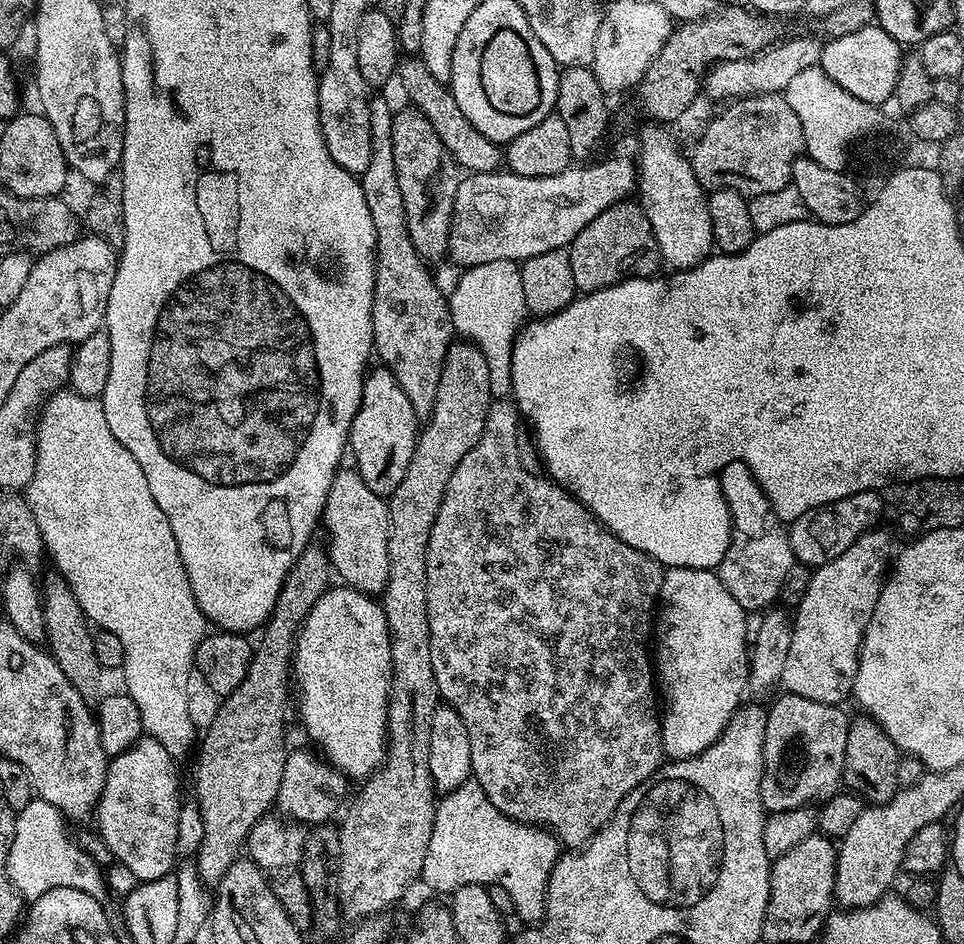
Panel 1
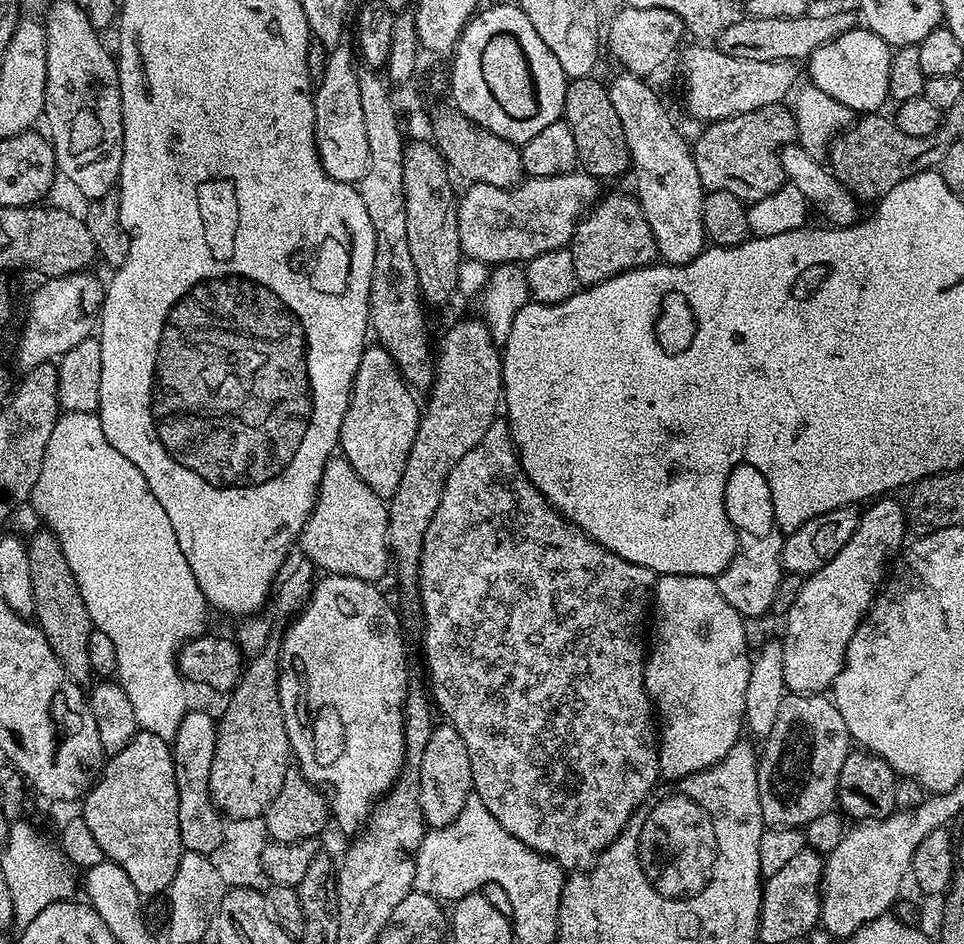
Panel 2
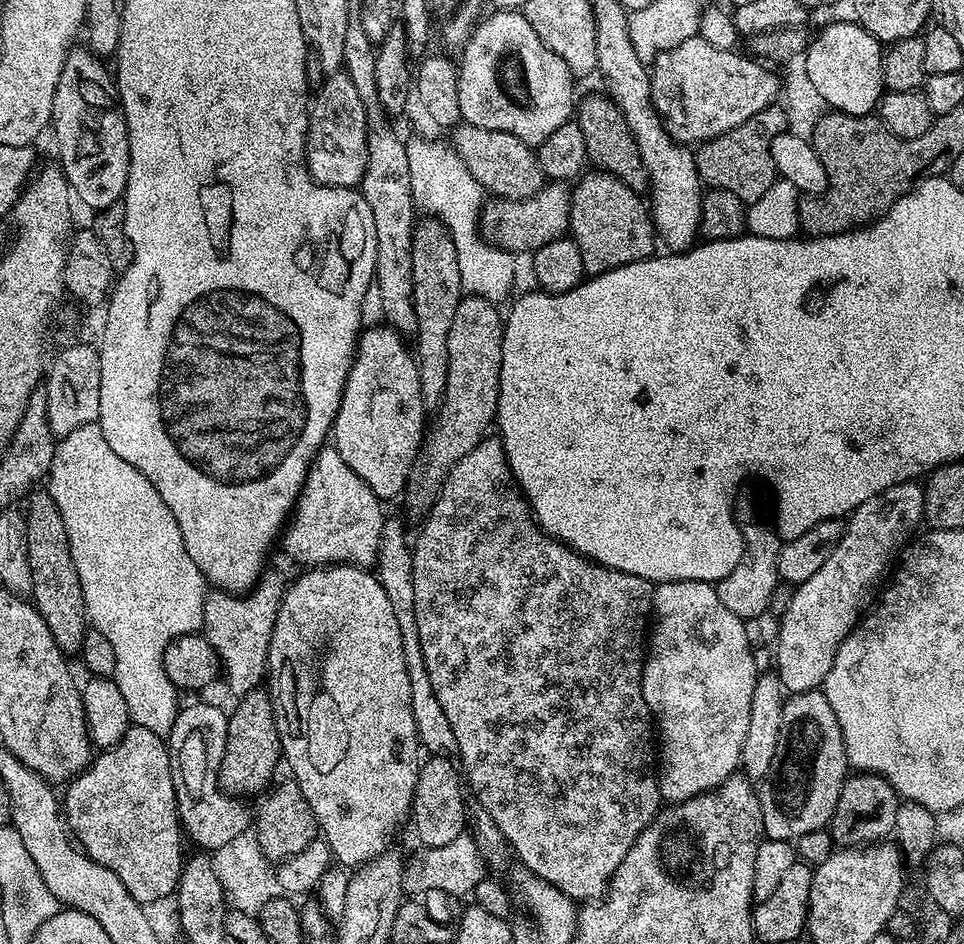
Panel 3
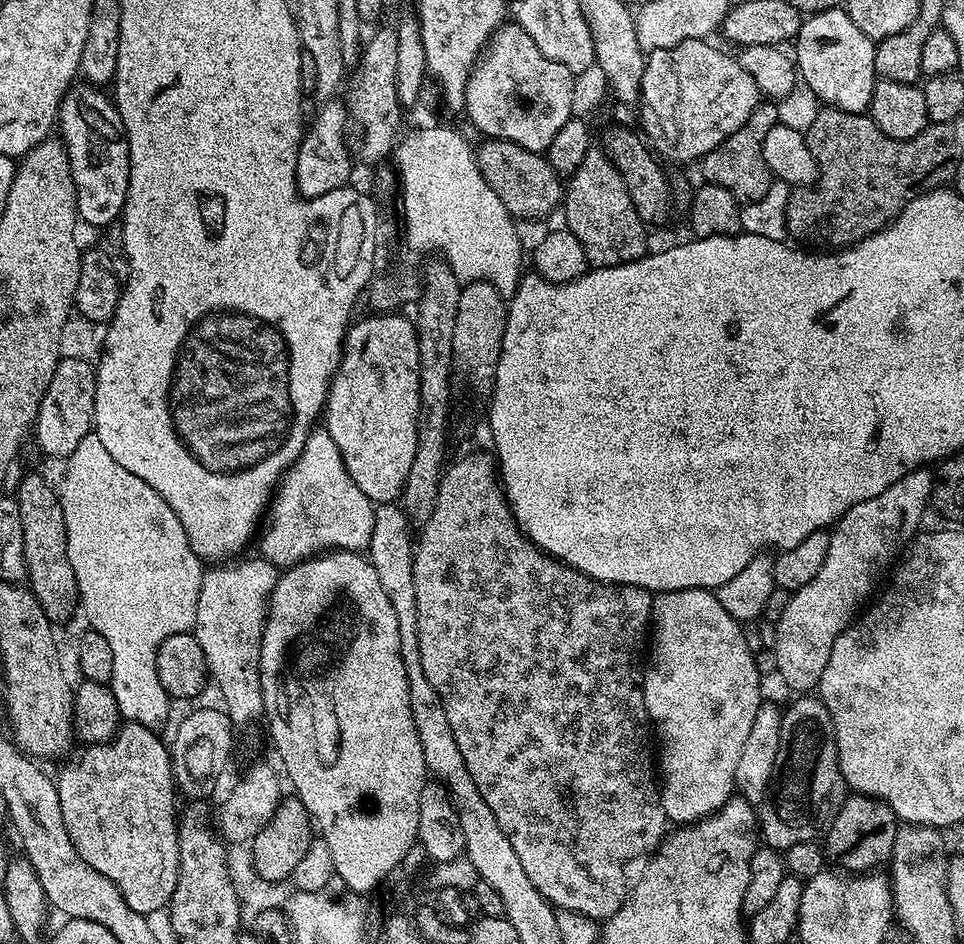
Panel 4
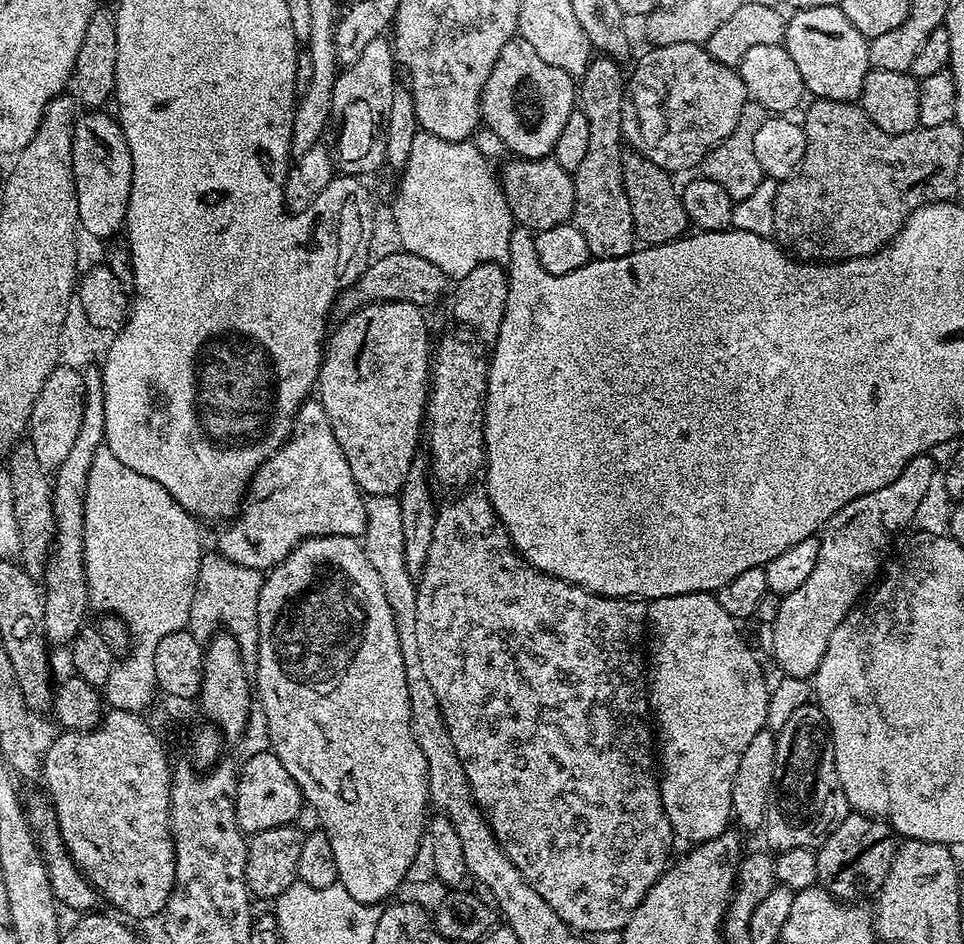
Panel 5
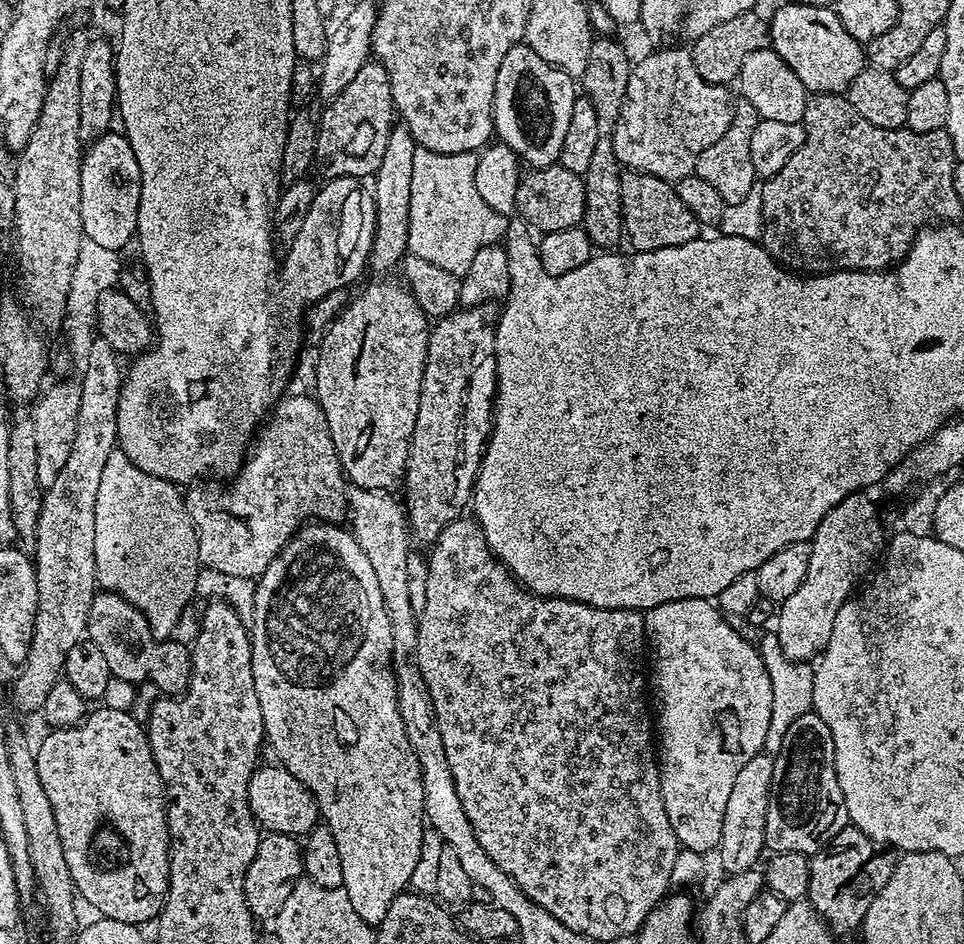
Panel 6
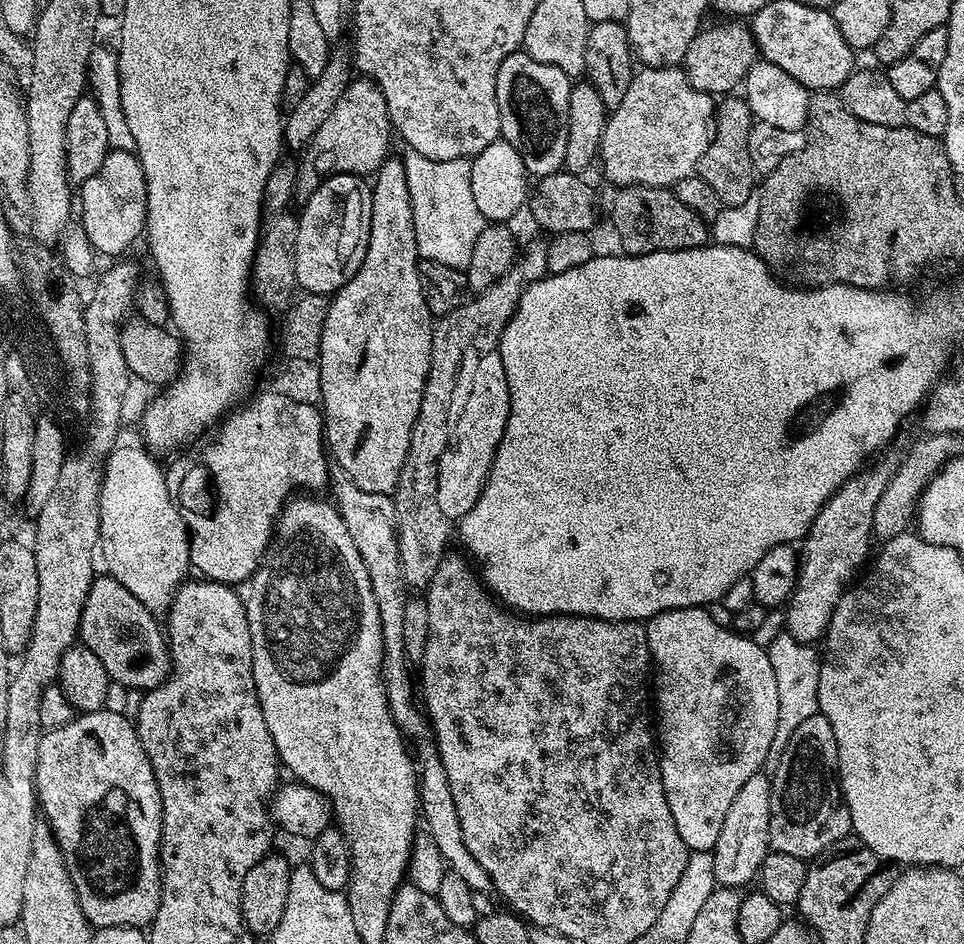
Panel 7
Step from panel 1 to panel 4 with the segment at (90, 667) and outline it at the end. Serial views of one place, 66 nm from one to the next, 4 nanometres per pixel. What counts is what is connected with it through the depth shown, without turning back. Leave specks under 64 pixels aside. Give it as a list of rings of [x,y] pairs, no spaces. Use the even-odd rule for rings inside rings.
[[[32,472],[21,478],[14,495],[18,502],[18,514],[22,514],[22,538],[26,542],[27,587],[38,598],[48,620],[68,620],[72,611],[77,611],[78,593],[74,566],[70,566],[68,557],[66,518],[57,489],[48,485],[46,477]]]

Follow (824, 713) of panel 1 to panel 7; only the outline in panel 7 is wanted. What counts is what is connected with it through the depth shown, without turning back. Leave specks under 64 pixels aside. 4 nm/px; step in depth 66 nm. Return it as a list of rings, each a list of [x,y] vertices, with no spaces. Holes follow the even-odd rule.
[[[817,714],[806,718],[806,722],[790,734],[782,758],[775,761],[776,773],[773,771],[770,776],[772,797],[768,843],[771,851],[794,854],[808,862],[852,832],[850,810],[840,790],[837,758],[834,730],[824,716]]]

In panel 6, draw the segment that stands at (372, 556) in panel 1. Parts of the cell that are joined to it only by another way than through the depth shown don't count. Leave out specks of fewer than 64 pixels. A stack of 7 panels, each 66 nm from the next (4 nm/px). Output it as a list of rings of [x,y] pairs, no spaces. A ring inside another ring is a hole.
[[[288,394],[277,400],[250,455],[229,484],[232,485],[221,492],[192,492],[186,496],[188,515],[196,527],[199,563],[223,574],[255,581],[306,522],[340,522],[343,516],[345,519],[348,501],[344,468],[334,450],[334,438],[330,438],[330,422],[326,422],[326,414],[315,395]]]

